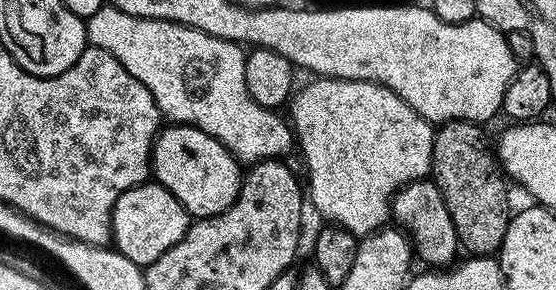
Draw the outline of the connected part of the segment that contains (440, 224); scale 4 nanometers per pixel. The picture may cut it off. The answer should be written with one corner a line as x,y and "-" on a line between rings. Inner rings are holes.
419,180
400,187
390,203
390,212
393,221
399,222
395,223
409,238
417,261
419,258
427,262
425,265
430,268
446,268
459,257
458,237
452,216
448,216
448,204
444,204
444,196
440,196
440,188
436,188
433,180

